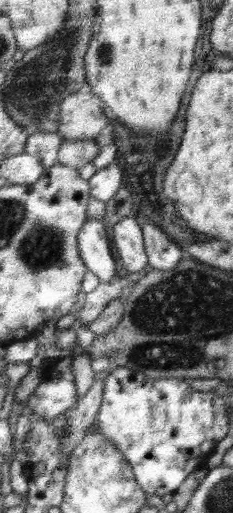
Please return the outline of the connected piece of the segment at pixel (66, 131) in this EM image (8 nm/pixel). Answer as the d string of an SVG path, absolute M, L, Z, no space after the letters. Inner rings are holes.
M82 89L60 104L59 133L63 139L96 138L111 121L97 95Z

